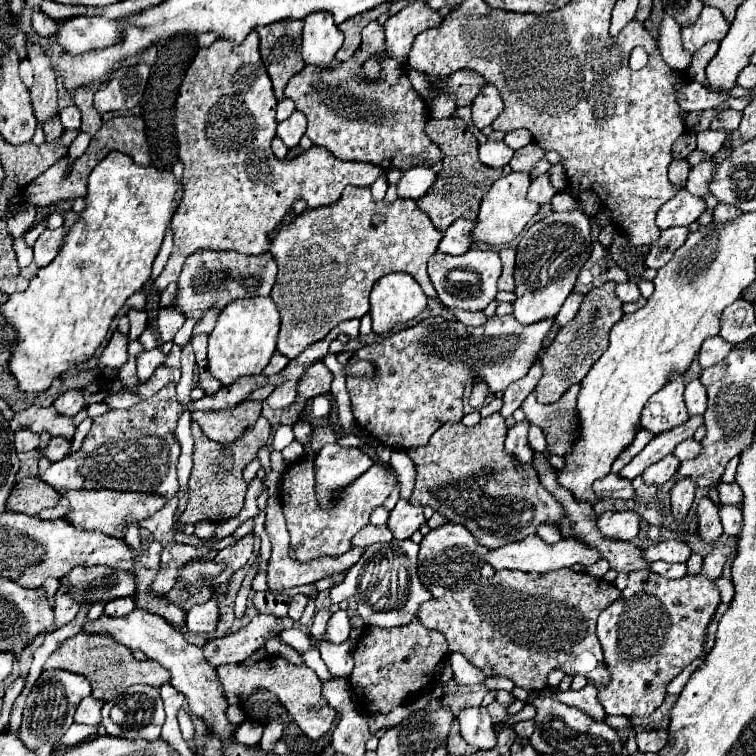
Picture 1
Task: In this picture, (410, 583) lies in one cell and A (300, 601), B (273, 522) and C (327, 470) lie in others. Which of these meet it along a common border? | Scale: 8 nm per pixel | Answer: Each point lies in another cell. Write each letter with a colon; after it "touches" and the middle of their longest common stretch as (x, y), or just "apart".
A: apart
B: touches (358, 561)
C: apart

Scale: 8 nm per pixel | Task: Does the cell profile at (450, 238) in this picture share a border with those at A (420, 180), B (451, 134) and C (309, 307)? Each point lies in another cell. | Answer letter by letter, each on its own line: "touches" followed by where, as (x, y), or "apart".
A: apart
B: touches (458, 219)
C: touches (440, 241)

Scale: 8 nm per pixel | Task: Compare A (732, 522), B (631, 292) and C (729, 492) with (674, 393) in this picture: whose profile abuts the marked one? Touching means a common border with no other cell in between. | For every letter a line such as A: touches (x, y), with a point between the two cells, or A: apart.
A: apart
B: apart
C: apart

